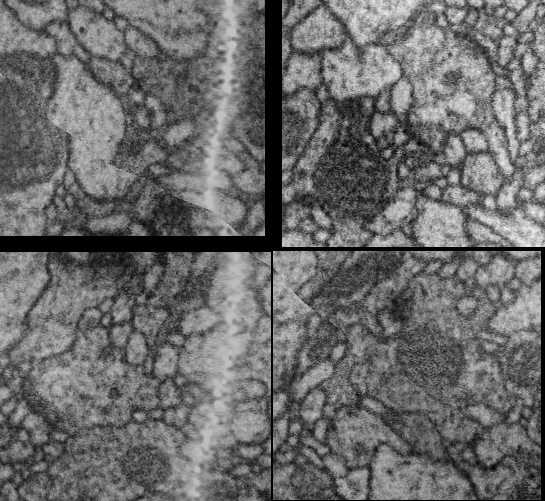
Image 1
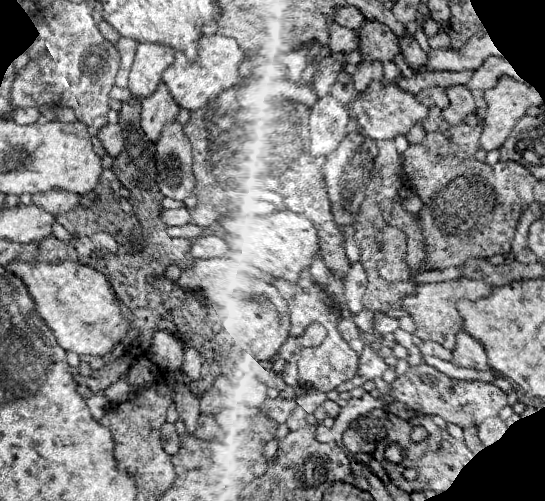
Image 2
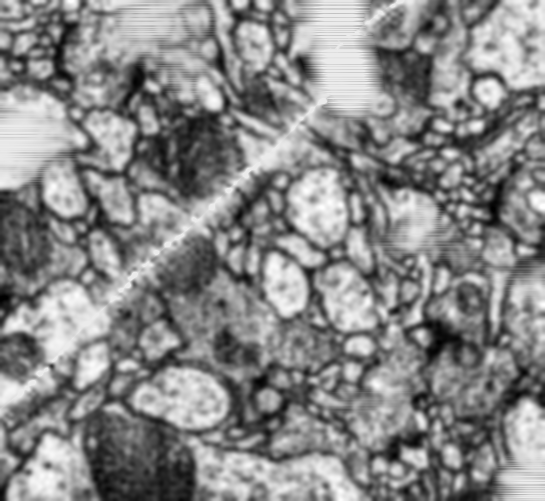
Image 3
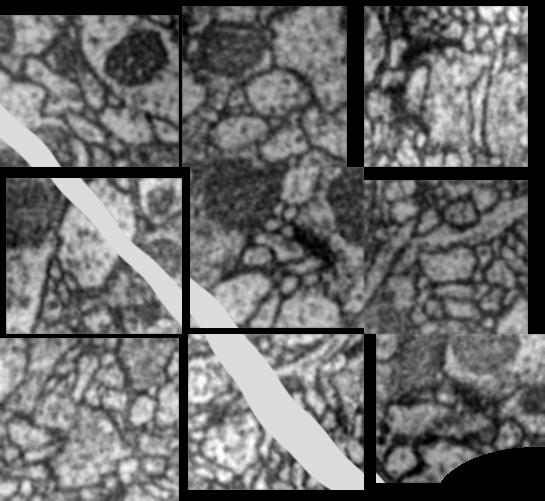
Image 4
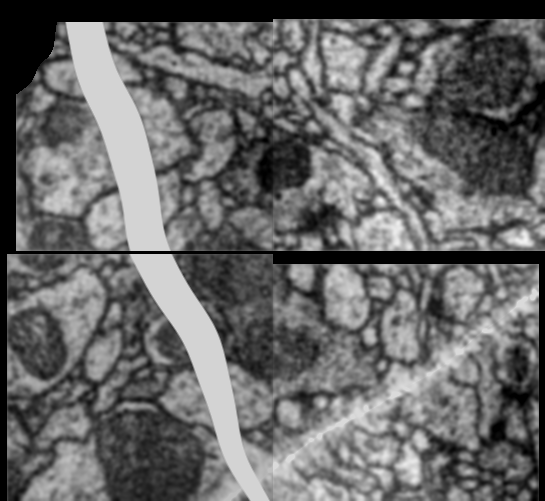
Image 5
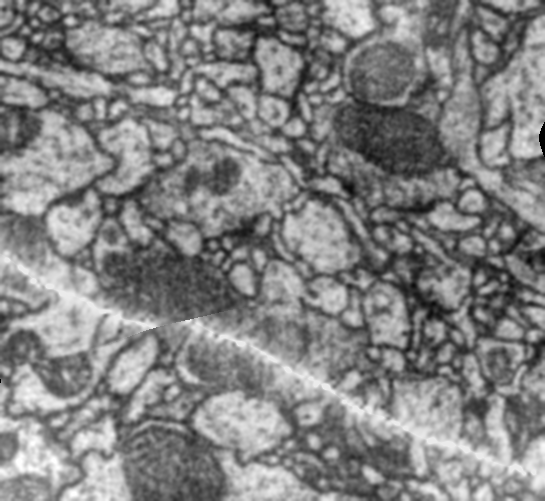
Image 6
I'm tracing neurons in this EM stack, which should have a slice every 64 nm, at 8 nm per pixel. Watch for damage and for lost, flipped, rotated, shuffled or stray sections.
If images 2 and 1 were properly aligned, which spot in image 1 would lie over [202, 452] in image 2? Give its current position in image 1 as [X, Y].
[100, 352]

